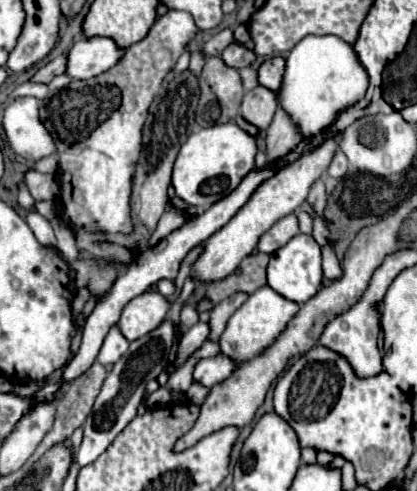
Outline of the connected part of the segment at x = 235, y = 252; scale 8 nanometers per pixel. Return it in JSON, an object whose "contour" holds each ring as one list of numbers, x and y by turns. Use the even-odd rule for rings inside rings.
{"contour":[[339,135,333,137,331,141,327,141,327,145,323,145,323,149,315,149,315,153,307,153,307,157,299,157,299,161,295,161,295,165,287,165,287,169,281,169,279,173,275,173,275,177,271,177,263,185,259,185,259,189,231,217,231,221,203,243,203,251,191,265,191,279,195,283,211,283,211,281,215,283,215,281,221,281,221,279,233,275,235,269,239,267,239,263,249,253,255,251,259,237,275,221,283,219,285,215,291,215,295,209,301,207,301,203,307,199,307,193,309,193,309,187,313,185,313,181,319,179,321,173,331,163,331,153,335,153,335,149,337,149,337,145,335,145,337,139,339,139]]}

